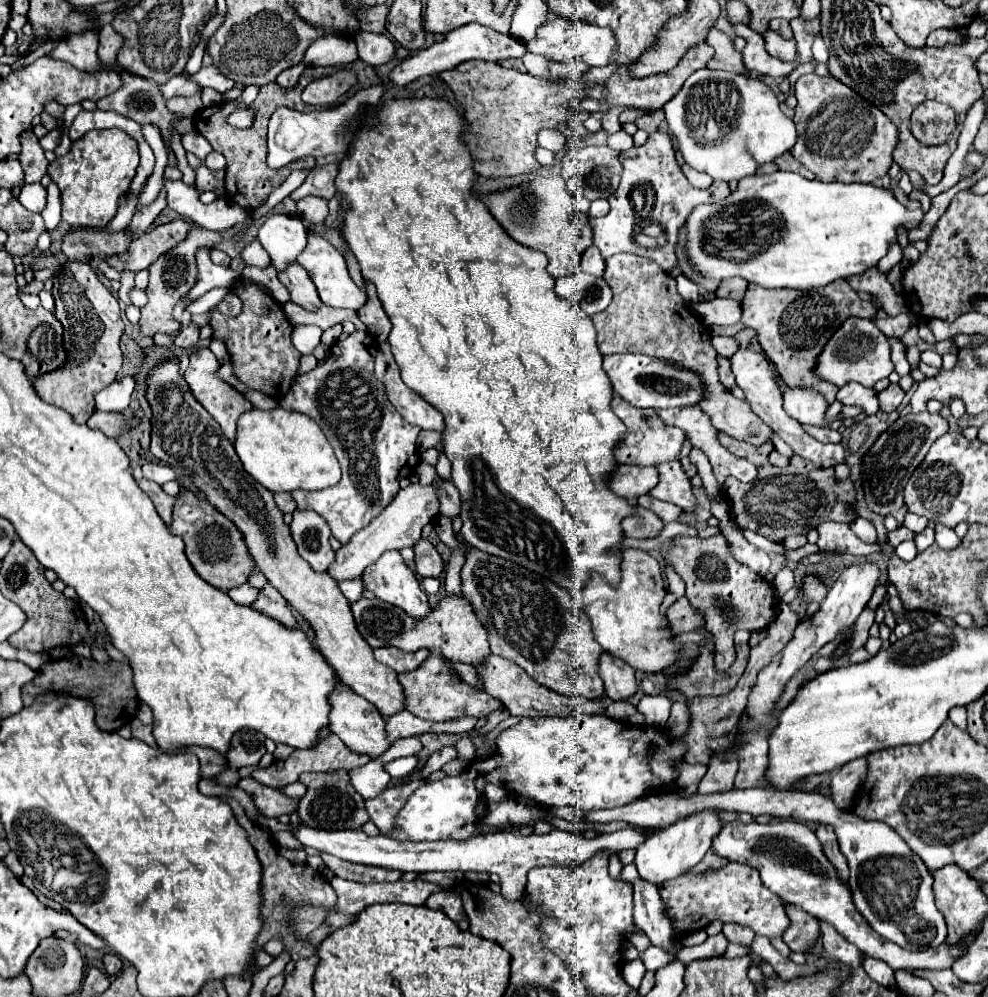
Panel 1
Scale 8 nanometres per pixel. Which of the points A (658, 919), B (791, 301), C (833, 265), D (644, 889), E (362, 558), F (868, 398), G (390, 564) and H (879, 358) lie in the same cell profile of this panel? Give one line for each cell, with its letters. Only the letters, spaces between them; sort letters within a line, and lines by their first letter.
A D
B
C
E
F
G
H

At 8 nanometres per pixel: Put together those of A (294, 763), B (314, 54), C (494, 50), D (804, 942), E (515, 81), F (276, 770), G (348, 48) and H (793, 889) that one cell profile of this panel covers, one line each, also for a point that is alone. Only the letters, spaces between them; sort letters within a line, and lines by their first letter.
A F
B G
C
D
E
H

